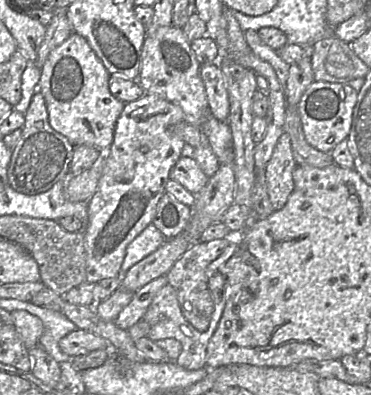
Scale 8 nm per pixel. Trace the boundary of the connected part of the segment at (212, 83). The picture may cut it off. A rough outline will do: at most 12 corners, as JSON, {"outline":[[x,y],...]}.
{"outline":[[218,64],[200,68],[211,114],[226,122],[230,104]]}

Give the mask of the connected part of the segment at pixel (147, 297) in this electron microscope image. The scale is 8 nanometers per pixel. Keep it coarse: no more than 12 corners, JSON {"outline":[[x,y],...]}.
{"outline":[[162,275],[137,290],[114,323],[128,330],[167,284]]}

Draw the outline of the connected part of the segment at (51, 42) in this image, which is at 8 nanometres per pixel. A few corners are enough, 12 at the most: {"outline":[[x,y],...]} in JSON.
{"outline":[[54,10],[35,64],[41,69],[51,51],[73,28],[66,10]]}

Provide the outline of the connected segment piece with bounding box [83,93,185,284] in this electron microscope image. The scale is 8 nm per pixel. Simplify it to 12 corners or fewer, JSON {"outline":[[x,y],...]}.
{"outline":[[125,104],[83,230],[86,282],[122,275],[185,141],[178,105]]}

